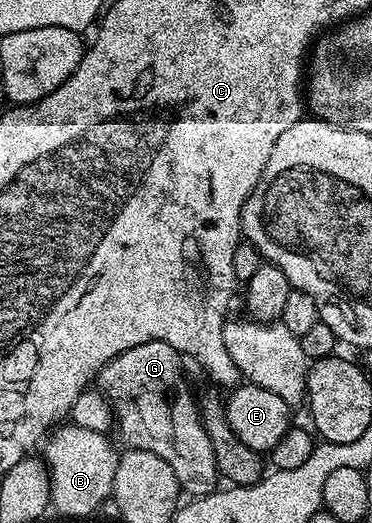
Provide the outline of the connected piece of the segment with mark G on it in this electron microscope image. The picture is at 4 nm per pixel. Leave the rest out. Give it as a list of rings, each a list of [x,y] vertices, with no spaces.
[[[139,343],[139,347],[123,351],[123,355],[104,365],[95,378],[95,385],[113,410],[115,433],[121,436],[122,446],[159,455],[159,459],[175,471],[178,486],[196,499],[218,488],[219,474],[215,450],[201,422],[198,398],[193,398],[185,382],[181,361],[182,353],[175,351],[171,343]]]

